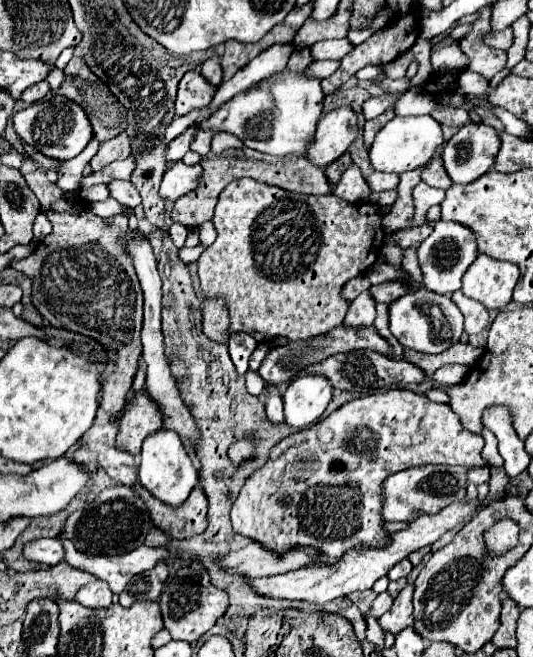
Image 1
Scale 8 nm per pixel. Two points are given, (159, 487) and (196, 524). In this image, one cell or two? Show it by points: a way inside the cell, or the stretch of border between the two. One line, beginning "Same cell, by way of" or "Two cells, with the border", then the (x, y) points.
Two cells, with the border (137, 478), (155, 498), (174, 507), (184, 504), (185, 500), (188, 500), (193, 488), (196, 488)

